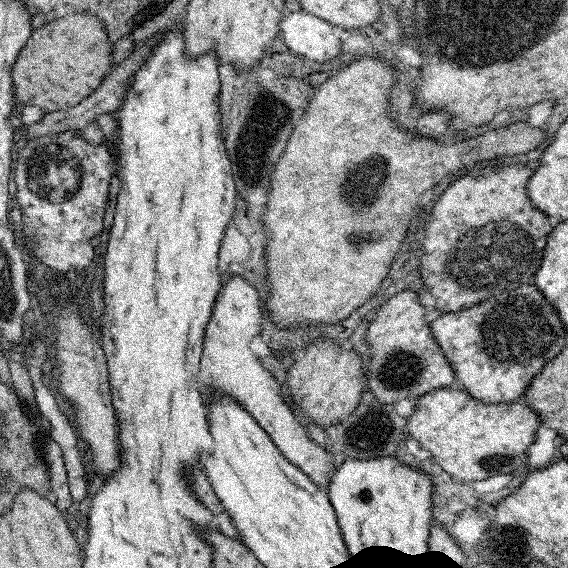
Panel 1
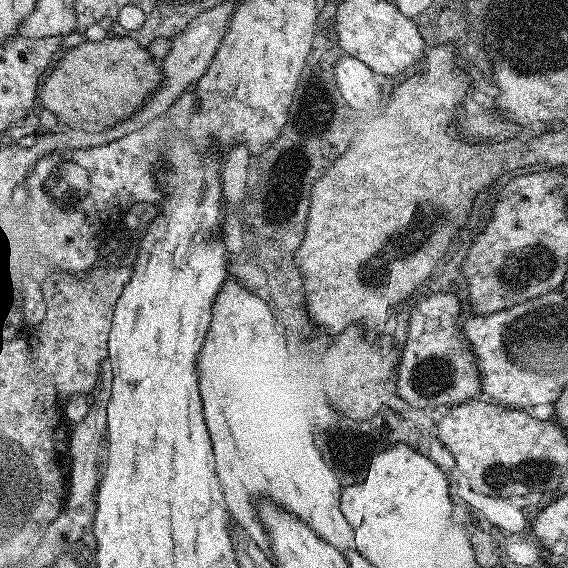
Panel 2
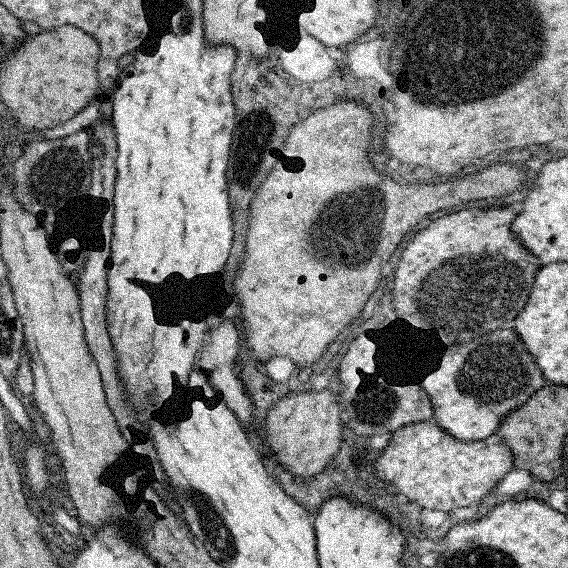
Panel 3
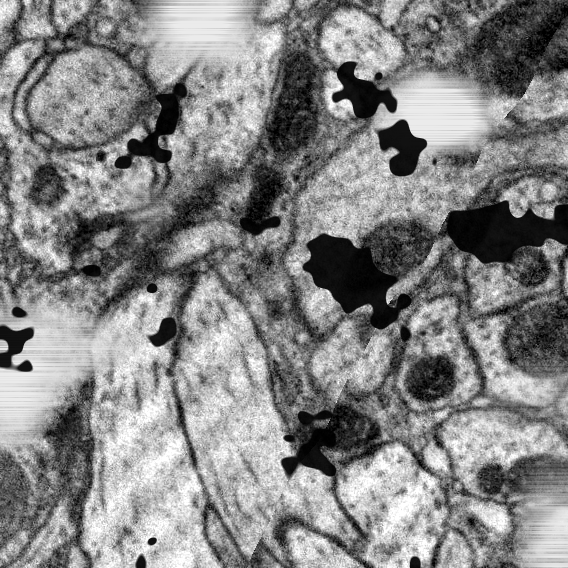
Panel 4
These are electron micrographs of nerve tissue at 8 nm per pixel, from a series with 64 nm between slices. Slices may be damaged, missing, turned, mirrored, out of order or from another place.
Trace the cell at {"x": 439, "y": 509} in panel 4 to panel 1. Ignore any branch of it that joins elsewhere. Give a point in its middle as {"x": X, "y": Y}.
{"x": 384, "y": 509}

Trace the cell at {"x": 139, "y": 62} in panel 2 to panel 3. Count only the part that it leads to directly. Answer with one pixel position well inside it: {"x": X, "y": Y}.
{"x": 55, "y": 78}

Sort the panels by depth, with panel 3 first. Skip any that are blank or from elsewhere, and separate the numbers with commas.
3, 1, 2, 4

